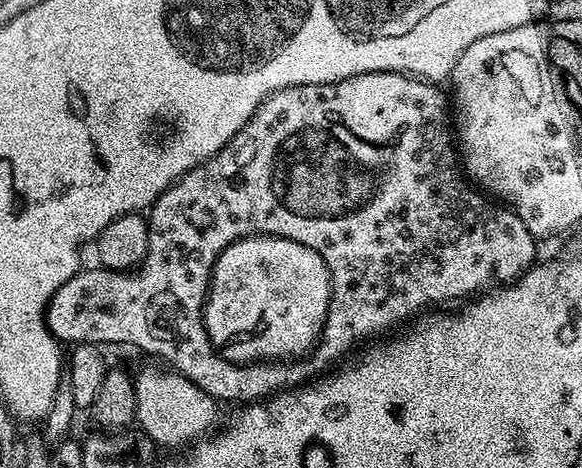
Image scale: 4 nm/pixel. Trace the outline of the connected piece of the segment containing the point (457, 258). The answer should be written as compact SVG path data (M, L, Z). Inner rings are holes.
M360 73L330 85L296 85L275 91L259 106L255 115L251 115L248 123L214 157L207 159L199 167L187 171L174 185L169 185L162 191L159 199L147 213L149 246L145 260L137 268L126 271L104 267L96 267L97 269L85 267L74 277L67 279L67 283L63 283L63 287L59 287L59 291L55 291L55 295L49 300L45 310L45 322L49 324L50 331L58 341L73 345L99 345L102 347L134 345L135 348L150 353L153 356L150 358L164 363L173 372L182 373L184 377L191 379L191 383L195 383L195 387L199 387L207 395L211 395L213 400L218 403L224 403L224 401L256 403L272 397L274 393L300 386L302 383L308 382L310 377L305 369L281 369L285 367L270 367L265 363L237 365L218 355L213 344L209 342L203 316L205 298L209 296L209 280L213 278L213 268L221 252L241 237L258 235L282 237L283 239L291 239L295 243L303 243L303 247L311 247L311 251L319 251L319 255L323 255L323 263L327 263L331 275L333 294L327 311L325 328L321 330L321 339L315 346L315 354L317 353L318 359L323 364L330 364L329 366L348 358L362 343L384 338L390 331L404 326L406 324L404 321L408 317L410 319L416 318L434 307L452 306L449 305L452 301L464 302L466 299L488 290L494 283L516 281L530 265L534 264L536 257L533 256L537 253L538 242L527 231L523 219L519 219L517 213L501 203L488 205L485 202L487 200L486 194L478 191L467 180L466 174L459 164L458 154L455 152L454 138L451 136L451 117L447 112L447 97L446 94L444 97L437 89L440 88L434 82L414 77L408 73Z

